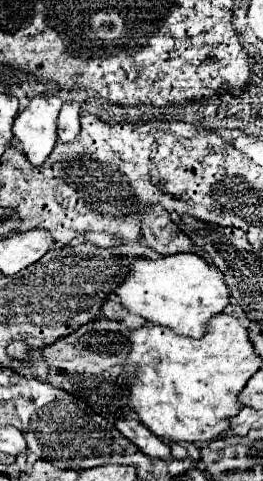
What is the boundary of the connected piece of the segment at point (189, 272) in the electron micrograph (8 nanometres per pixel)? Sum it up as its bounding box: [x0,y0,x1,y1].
[113,253,229,339]

